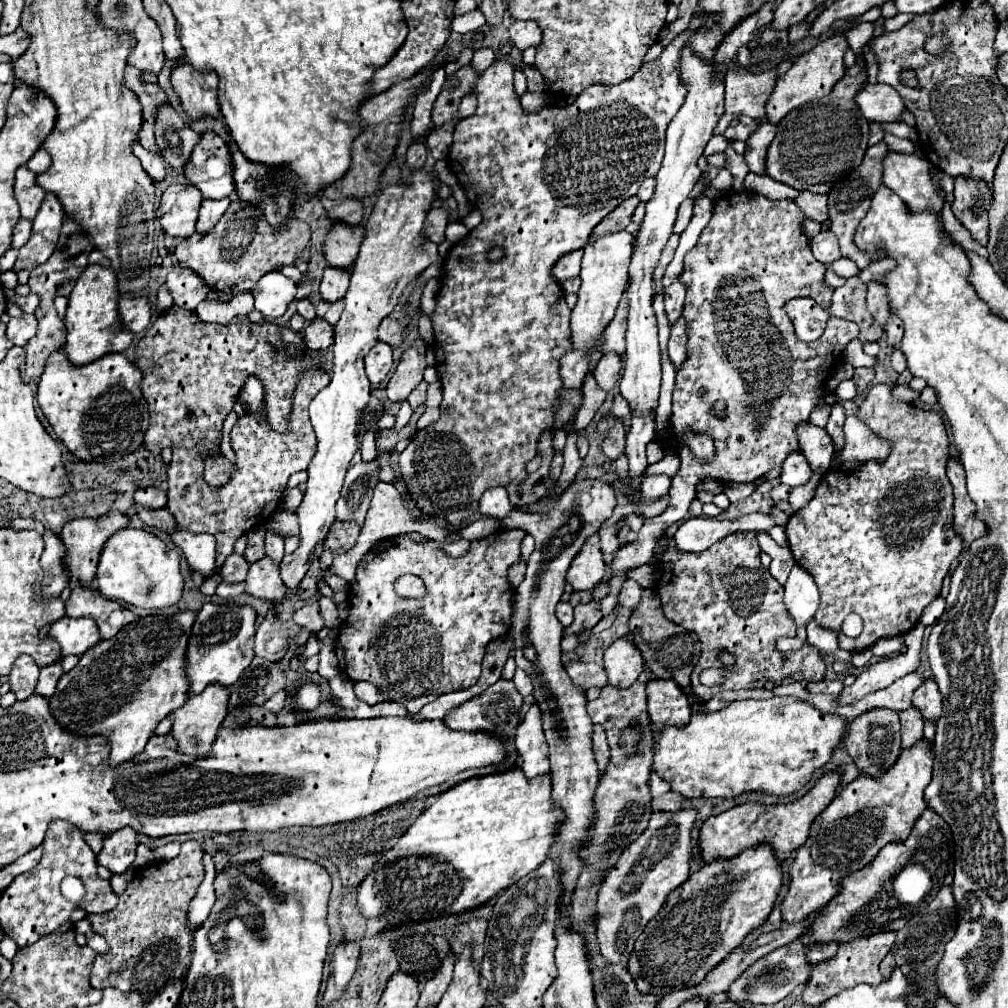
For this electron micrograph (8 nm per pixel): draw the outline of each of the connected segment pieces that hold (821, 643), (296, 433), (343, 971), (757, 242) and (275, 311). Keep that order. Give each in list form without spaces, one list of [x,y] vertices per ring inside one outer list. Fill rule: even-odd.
[[[814,619],[806,626],[807,643],[818,647],[822,654],[832,655],[835,661],[840,661],[847,665],[847,675],[851,675],[854,667],[850,665],[851,653],[838,647],[838,633],[820,627]]]
[[[310,371],[308,377],[302,377],[298,383],[298,391],[294,393],[294,411],[290,417],[290,431],[276,433],[266,423],[266,417],[258,421],[256,415],[246,413],[234,425],[230,439],[232,449],[236,451],[238,461],[234,463],[236,473],[234,479],[226,487],[206,487],[202,479],[206,453],[198,449],[174,449],[172,463],[168,465],[168,511],[174,515],[180,529],[192,533],[210,533],[216,537],[216,569],[222,569],[222,563],[228,555],[234,553],[234,543],[246,531],[256,525],[262,525],[272,517],[280,503],[288,483],[288,477],[296,471],[308,469],[308,463],[316,451],[316,435],[308,417],[310,401],[330,383],[330,375],[326,371]]]
[[[342,941],[332,955],[332,963],[330,963],[330,977],[328,977],[328,987],[322,999],[322,1005],[328,1007],[334,999],[338,999],[344,991],[344,987],[348,985],[348,981],[352,979],[354,971],[356,971],[356,961],[360,955],[360,947],[356,943],[346,943]]]
[[[750,191],[730,193],[714,203],[708,227],[702,231],[698,243],[686,253],[680,281],[686,285],[684,321],[688,335],[688,361],[678,371],[678,381],[674,387],[672,427],[674,431],[690,429],[694,433],[702,431],[710,435],[714,439],[716,455],[712,461],[698,461],[686,445],[678,447],[682,465],[672,479],[668,509],[654,519],[646,519],[636,540],[624,545],[614,555],[612,573],[652,561],[658,537],[664,537],[664,531],[672,523],[684,519],[700,481],[714,479],[720,483],[750,483],[780,465],[786,455],[798,451],[798,437],[794,433],[796,425],[810,421],[810,413],[824,399],[822,387],[830,371],[842,363],[846,345],[858,337],[858,327],[854,323],[830,317],[824,335],[812,343],[804,343],[796,337],[794,325],[782,307],[790,299],[810,297],[828,309],[830,295],[834,293],[834,289],[824,283],[826,267],[816,261],[810,251],[810,239],[802,229],[804,219],[806,215],[794,201],[772,201]],[[720,399],[728,403],[726,419],[710,415],[712,403]]]
[[[270,271],[256,283],[252,295],[254,309],[258,309],[266,319],[278,319],[296,299],[296,283],[278,271]]]

